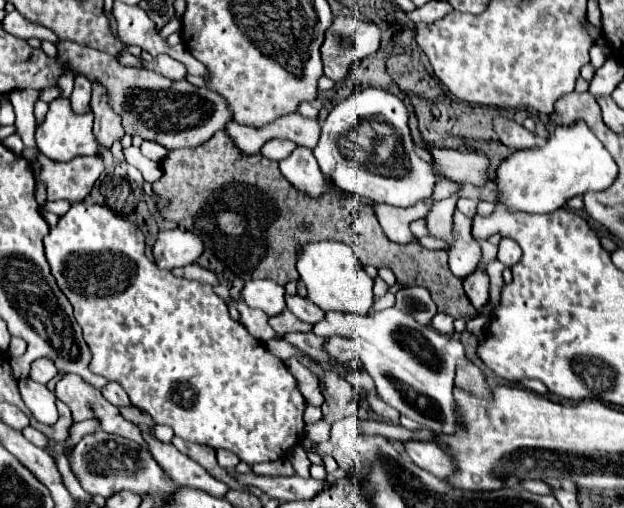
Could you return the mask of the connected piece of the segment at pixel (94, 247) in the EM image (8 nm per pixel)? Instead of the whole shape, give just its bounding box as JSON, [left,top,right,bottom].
[43,201,307,465]

